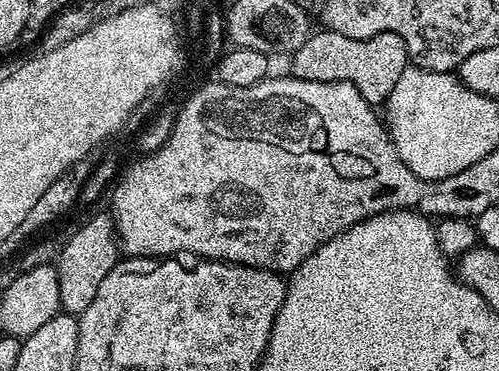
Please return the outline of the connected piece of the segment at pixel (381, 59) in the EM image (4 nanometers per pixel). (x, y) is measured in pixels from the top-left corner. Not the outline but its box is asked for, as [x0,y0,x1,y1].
[288,30,410,105]

